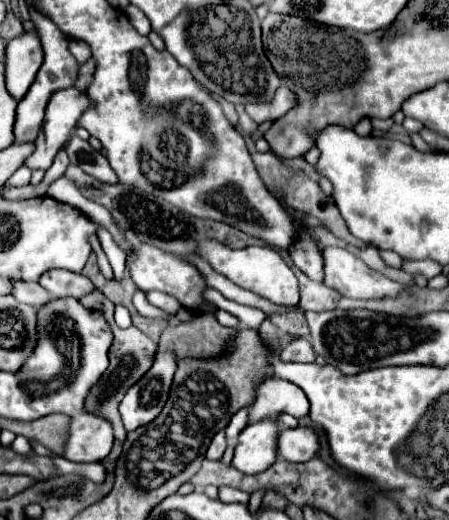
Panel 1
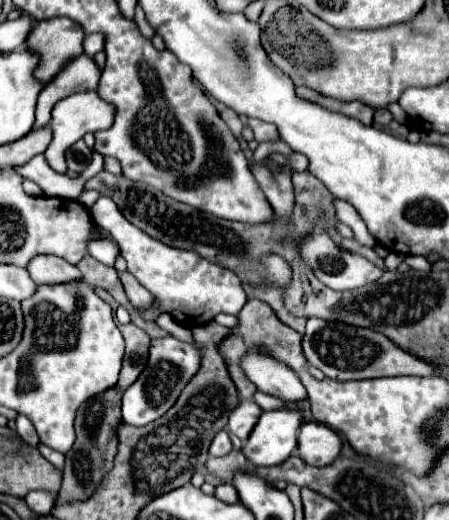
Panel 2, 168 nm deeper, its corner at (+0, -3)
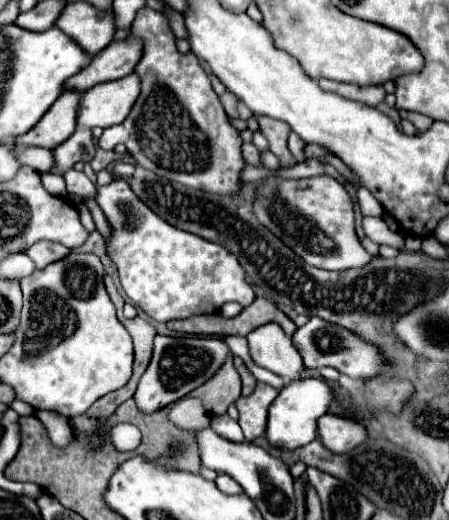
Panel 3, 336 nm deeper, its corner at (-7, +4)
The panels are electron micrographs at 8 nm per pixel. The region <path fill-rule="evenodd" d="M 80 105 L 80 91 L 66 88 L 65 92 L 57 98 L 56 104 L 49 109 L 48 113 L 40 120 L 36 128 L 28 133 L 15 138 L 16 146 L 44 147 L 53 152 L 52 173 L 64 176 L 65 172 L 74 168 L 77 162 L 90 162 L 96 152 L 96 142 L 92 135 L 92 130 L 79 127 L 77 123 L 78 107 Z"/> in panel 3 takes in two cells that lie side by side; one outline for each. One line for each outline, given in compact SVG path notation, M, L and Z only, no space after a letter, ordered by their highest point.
M66 88L36 128L15 138L17 148L34 146L52 150L61 145L79 127L77 123L79 105L80 91Z
M85 127L76 128L69 139L52 149L54 160L52 173L64 176L64 173L73 169L77 162L90 162L96 148L92 130Z

